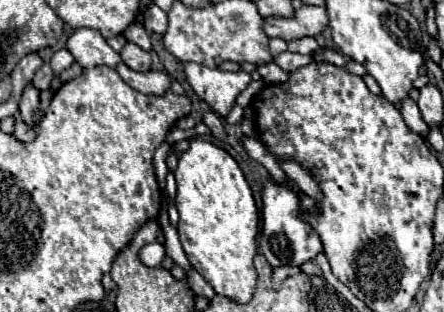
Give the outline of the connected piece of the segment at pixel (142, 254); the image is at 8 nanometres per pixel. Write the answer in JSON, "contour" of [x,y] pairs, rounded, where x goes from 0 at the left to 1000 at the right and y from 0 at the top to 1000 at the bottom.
{"contour":[[[345,776],[345,782],[327,782],[318,801],[313,801],[313,840],[336,853],[336,859],[349,859],[363,846],[372,821],[372,788],[358,782],[358,776]]]}

